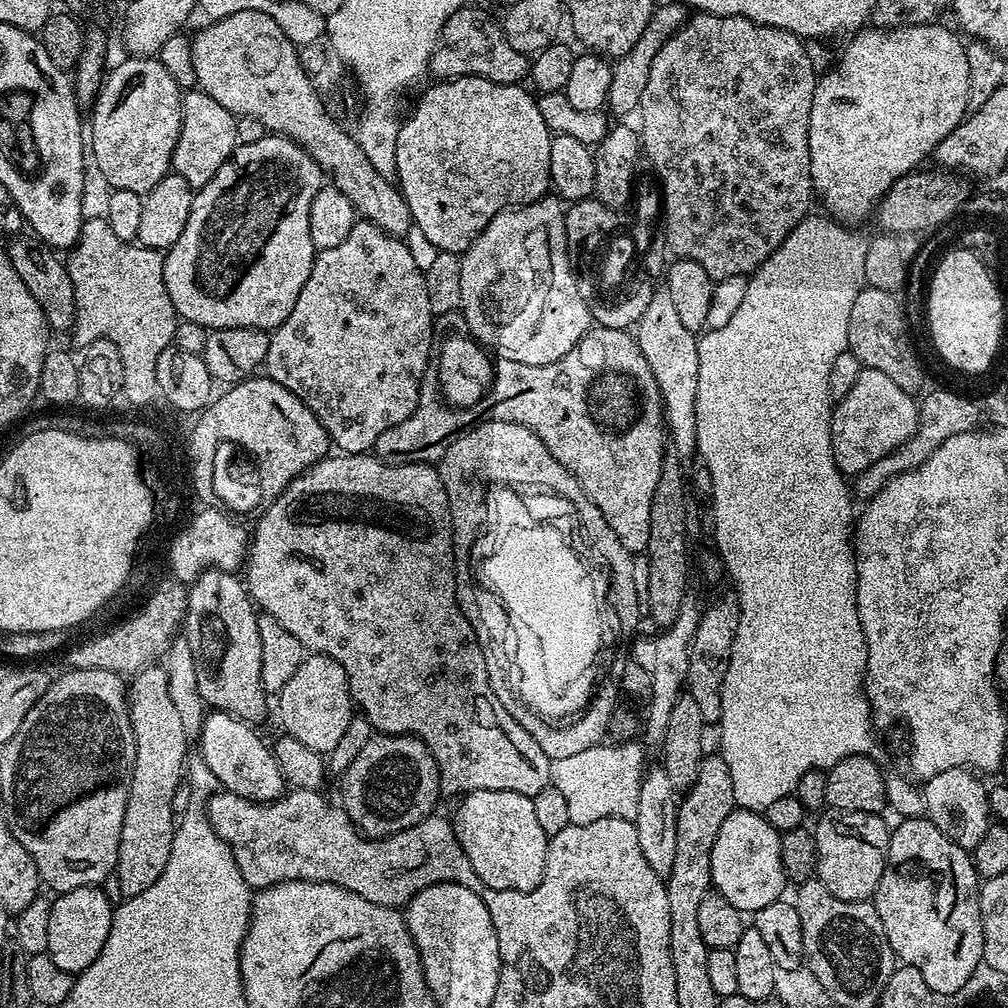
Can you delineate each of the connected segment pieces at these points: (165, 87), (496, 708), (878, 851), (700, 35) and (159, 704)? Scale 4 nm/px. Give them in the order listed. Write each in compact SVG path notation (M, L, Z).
M133 56L124 58L116 69L109 71L96 95L92 109L92 128L90 124L90 160L96 163L102 179L109 189L130 190L145 193L154 190L158 182L168 175L172 166L174 146L178 146L178 134L182 130L182 89L170 78L166 66L159 58Z
M329 454L292 479L288 489L269 504L272 505L261 514L256 529L253 527L250 532L246 567L242 572L248 595L263 615L274 618L274 622L290 630L290 634L302 642L305 650L334 658L334 662L346 670L352 703L368 719L373 729L380 734L416 736L420 739L438 766L440 791L445 797L460 798L475 788L510 790L533 797L538 794L538 790L549 787L548 756L542 754L542 746L538 746L538 742L534 742L534 738L530 738L530 734L526 734L526 730L522 730L522 726L518 726L518 722L506 714L506 706L502 706L494 690L490 690L482 646L478 646L478 638L456 601L458 557L452 542L452 519L446 486L442 486L439 471L432 464L389 464L375 454Z
M828 810L820 818L814 824L818 850L816 876L830 895L843 900L864 902L875 897L876 887L882 878L882 870L888 857L890 824L883 820L883 815L874 812Z
M709 12L689 15L688 21L654 54L654 66L650 66L650 79L638 109L638 131L642 152L649 160L659 181L662 193L662 227L667 247L677 257L693 260L712 276L713 281L728 280L731 276L747 277L756 271L778 246L789 236L805 216L813 211L814 189L810 174L810 106L814 102L814 90L818 73L806 58L805 41L792 32L774 26L766 26L741 16L715 16Z
M149 666L142 668L131 677L130 687L127 689L128 717L132 723L134 734L134 758L130 775L126 781L128 797L126 810L122 818L122 834L118 838L118 862L114 873L114 881L120 887L120 896L127 898L142 894L146 886L153 884L166 870L166 862L170 862L170 846L174 842L174 794L182 786L186 776L186 761L190 755L188 740L190 733L182 730L182 722L178 710L170 698L168 674L163 667Z

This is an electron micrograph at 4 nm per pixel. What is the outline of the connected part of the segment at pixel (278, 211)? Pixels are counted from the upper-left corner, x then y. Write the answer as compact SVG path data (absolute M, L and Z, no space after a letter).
M266 134L258 142L240 144L218 174L193 195L186 230L182 230L178 242L163 253L162 278L177 317L198 322L198 326L209 330L274 330L286 322L316 260L318 249L310 242L310 202L314 202L314 194L325 184L326 176L318 162L290 138Z

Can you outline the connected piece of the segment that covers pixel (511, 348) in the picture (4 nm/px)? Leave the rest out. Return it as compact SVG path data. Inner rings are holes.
M549 194L541 200L535 200L529 204L521 204L518 208L506 208L489 222L486 230L474 238L474 242L460 256L461 262L461 300L458 309L459 315L464 315L468 323L470 336L489 353L495 354L499 359L510 362L526 362L526 366L546 366L550 362L558 362L562 354L570 354L574 346L593 327L592 309L589 301L582 298L577 273L572 271L568 261L568 247L566 246L566 226L564 225L565 205L555 195Z

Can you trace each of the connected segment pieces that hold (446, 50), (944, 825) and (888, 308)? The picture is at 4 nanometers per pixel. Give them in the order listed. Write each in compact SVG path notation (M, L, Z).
M473 6L462 8L448 18L429 66L429 73L434 74L433 77L438 80L476 76L500 85L523 83L529 72L529 57L510 46L499 21L495 21L486 11Z
M951 767L950 770L944 770L925 781L922 788L925 817L934 822L934 826L942 834L946 834L952 842L967 852L972 852L980 844L992 825L989 789L979 778L982 779L967 767Z
M865 286L860 291L858 298L854 298L854 306L850 306L847 351L852 352L854 358L858 358L861 366L882 370L882 374L888 375L897 386L902 386L902 390L916 394L924 384L924 368L920 365L920 356L916 353L911 338L908 337L908 320L904 317L904 308L896 299L897 297L893 293L886 290Z

